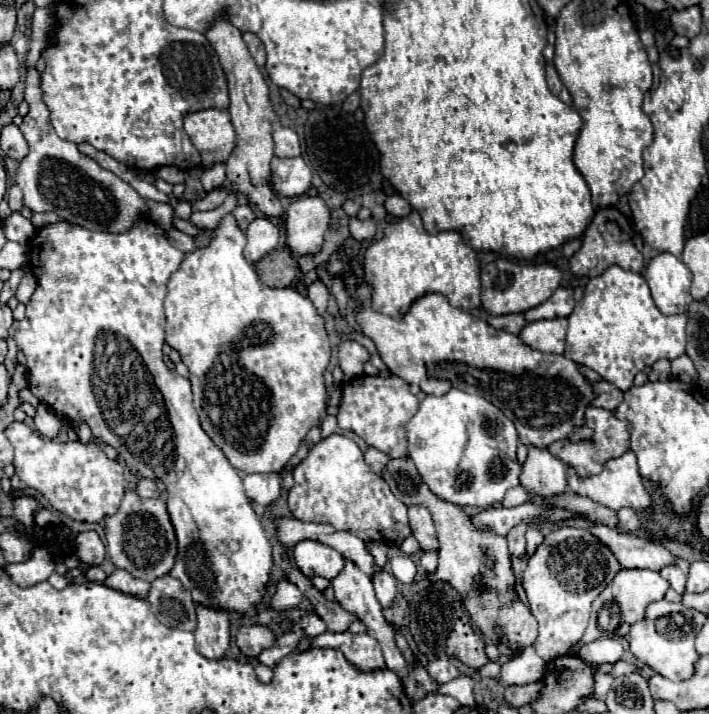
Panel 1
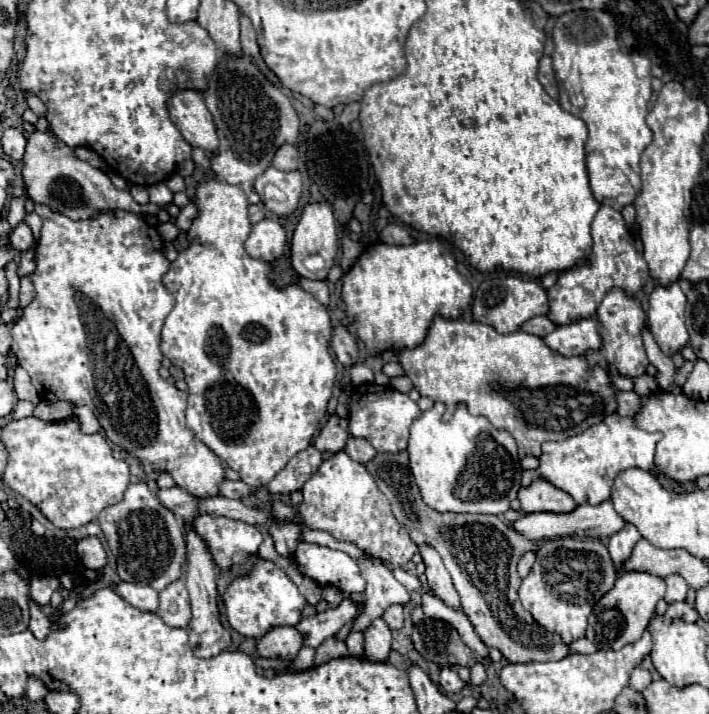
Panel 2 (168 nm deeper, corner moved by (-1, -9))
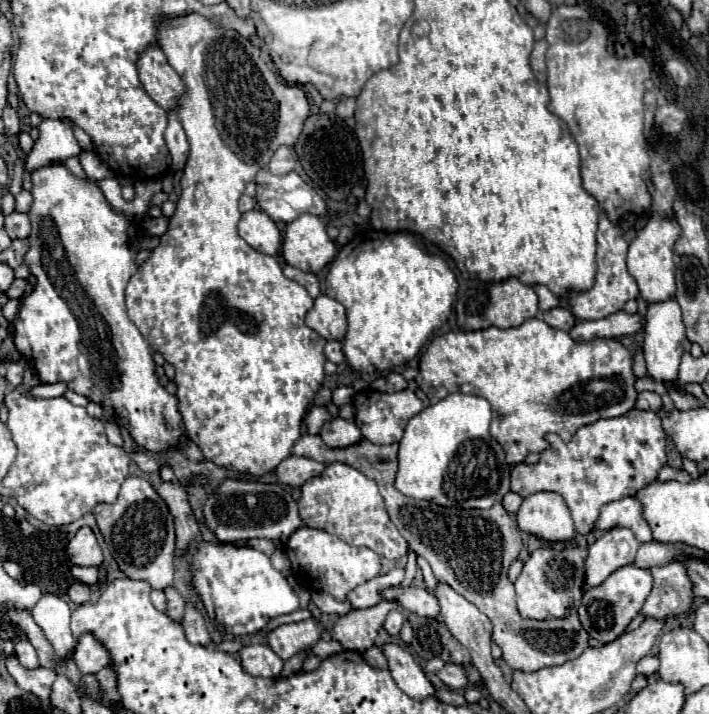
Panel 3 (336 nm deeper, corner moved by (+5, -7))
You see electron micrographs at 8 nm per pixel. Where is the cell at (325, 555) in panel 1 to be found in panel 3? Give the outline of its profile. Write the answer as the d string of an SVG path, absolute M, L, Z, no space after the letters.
M300 526L290 536L286 544L286 554L292 562L292 572L300 584L304 584L310 590L326 592L340 602L348 598L350 590L380 574L380 554L372 552L370 548L348 546L340 538L310 526Z

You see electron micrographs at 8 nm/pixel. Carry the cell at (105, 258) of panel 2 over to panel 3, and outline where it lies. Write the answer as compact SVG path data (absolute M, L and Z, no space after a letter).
M64 164L34 170L32 196L34 202L28 212L32 222L32 232L28 236L30 250L24 262L36 278L36 290L22 300L14 322L16 350L30 358L44 384L66 382L70 390L84 394L92 402L114 408L140 448L162 452L168 446L176 446L184 434L178 400L160 386L154 372L154 350L126 314L124 290L138 268L134 262L136 252L130 248L136 228L110 208L96 182L74 176Z

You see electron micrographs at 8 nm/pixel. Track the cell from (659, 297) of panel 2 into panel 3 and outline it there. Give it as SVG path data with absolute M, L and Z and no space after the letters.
M674 298L658 304L648 304L646 312L646 326L644 326L644 356L648 376L658 382L674 382L678 378L678 366L682 358L682 340L684 340L684 324L680 306Z

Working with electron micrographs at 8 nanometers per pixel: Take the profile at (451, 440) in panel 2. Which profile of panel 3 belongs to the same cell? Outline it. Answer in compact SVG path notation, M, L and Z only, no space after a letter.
M450 394L438 404L424 408L404 428L398 450L398 472L394 486L416 500L428 500L440 506L456 508L490 508L510 492L510 466L506 464L504 450L490 436L490 404L480 396Z

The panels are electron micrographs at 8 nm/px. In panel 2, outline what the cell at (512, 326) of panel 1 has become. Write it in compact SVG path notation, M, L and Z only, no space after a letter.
M536 316L528 322L522 324L522 332L528 332L528 334L538 334L538 336L546 336L548 332L552 332L556 328L556 324L552 324L546 316Z

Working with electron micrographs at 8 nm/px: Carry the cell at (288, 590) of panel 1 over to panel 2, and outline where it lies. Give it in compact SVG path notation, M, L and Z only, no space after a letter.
M260 560L254 570L244 576L236 578L224 594L226 616L230 626L246 638L260 638L270 628L276 626L296 626L302 618L302 608L306 606L306 598L298 592L298 588L288 580L288 576L276 568L268 560Z

